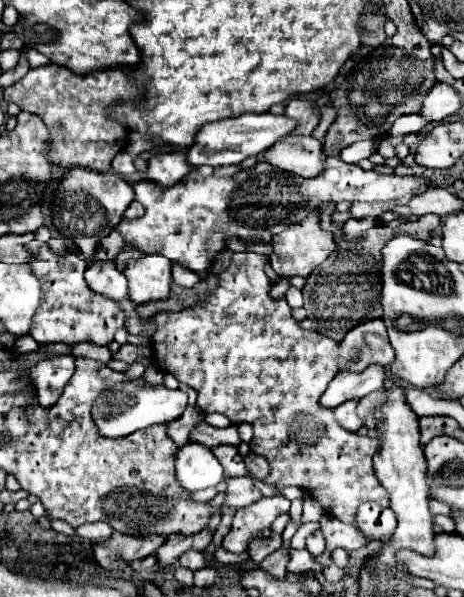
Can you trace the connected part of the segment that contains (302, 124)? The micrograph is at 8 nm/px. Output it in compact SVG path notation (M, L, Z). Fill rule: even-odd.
M292 98L286 106L286 116L298 120L298 128L292 132L292 136L310 136L320 122L320 112L316 110L316 104L304 98Z

